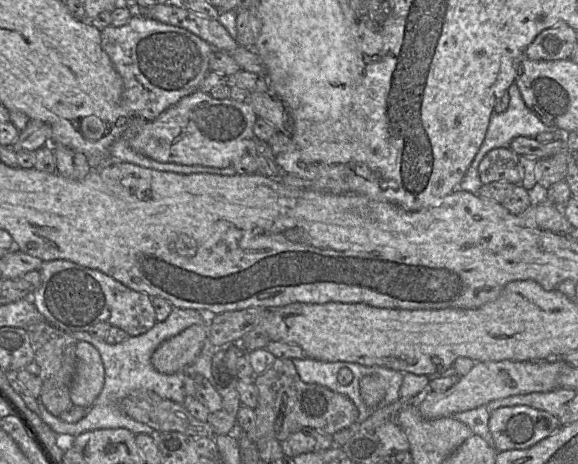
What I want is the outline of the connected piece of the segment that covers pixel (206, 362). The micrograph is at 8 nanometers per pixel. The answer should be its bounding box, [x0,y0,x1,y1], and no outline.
[38,307,213,440]

